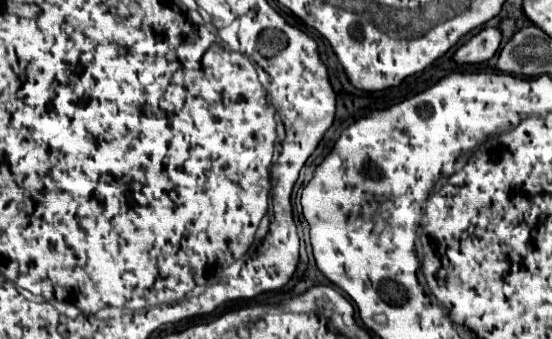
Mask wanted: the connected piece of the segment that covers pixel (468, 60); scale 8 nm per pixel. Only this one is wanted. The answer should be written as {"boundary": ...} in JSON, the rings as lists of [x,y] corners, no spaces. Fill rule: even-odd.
{"boundary":[[[488,26],[482,28],[476,36],[472,36],[468,42],[464,42],[454,58],[460,64],[478,64],[478,62],[486,62],[488,58],[492,58],[498,52],[498,46],[502,42],[502,30],[498,26]]]}

